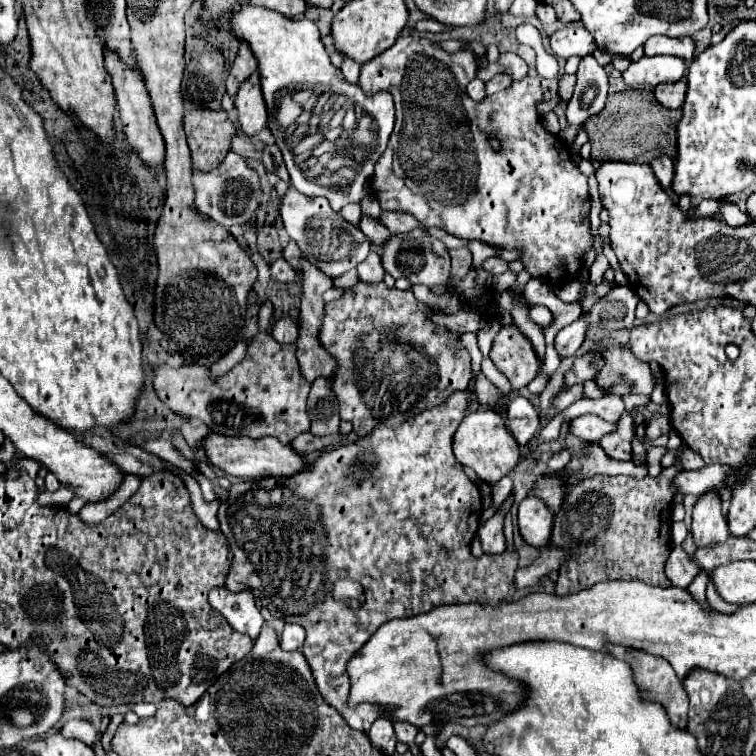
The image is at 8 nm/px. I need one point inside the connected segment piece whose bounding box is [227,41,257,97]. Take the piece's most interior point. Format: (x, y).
(245, 64)

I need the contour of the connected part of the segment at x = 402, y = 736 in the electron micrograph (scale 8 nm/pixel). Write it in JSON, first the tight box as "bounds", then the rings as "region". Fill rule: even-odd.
{"bounds":[395,723,417,749],"region":[[[395,723],[395,735],[397,735],[397,739],[399,739],[399,741],[403,741],[403,743],[411,745],[411,749],[415,747],[413,739],[415,739],[415,735],[417,735],[417,729],[415,729],[415,727],[411,727],[409,723]]]}

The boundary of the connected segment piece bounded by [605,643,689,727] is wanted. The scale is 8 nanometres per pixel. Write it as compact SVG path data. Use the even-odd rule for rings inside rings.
M607 643L605 649L617 657L617 659L623 659L623 661L629 661L631 667L635 669L635 681L637 685L641 685L641 689L645 689L645 695L655 699L655 701L661 701L671 717L671 721L679 727L687 727L687 711L689 711L689 697L677 677L677 673L673 671L673 667L661 659L661 657L655 657L655 655L649 655L649 653L643 653L641 649L631 649L631 647L623 647L623 645L615 645L615 643Z

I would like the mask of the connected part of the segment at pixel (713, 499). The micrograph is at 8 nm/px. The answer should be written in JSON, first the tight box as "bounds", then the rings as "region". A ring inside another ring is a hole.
{"bounds":[691,489,729,547],"region":[[[709,489],[699,495],[693,505],[693,527],[691,533],[695,537],[697,547],[711,545],[715,541],[723,543],[729,537],[729,525],[725,515],[721,513],[721,495],[719,489]]]}

